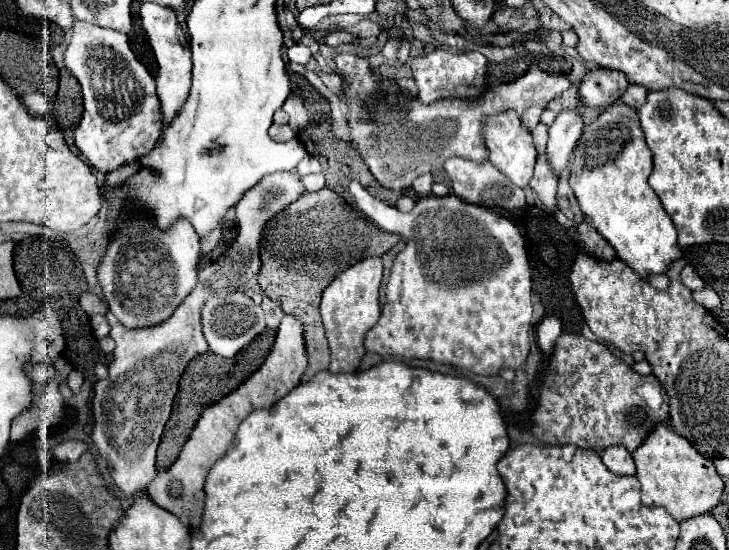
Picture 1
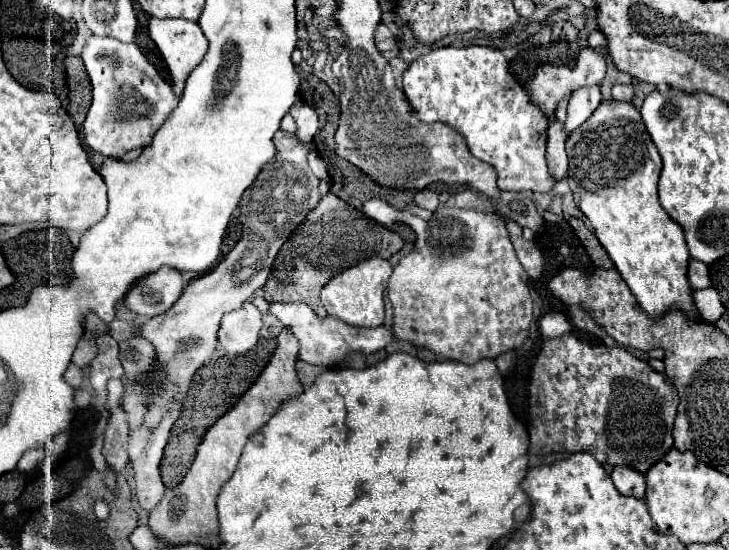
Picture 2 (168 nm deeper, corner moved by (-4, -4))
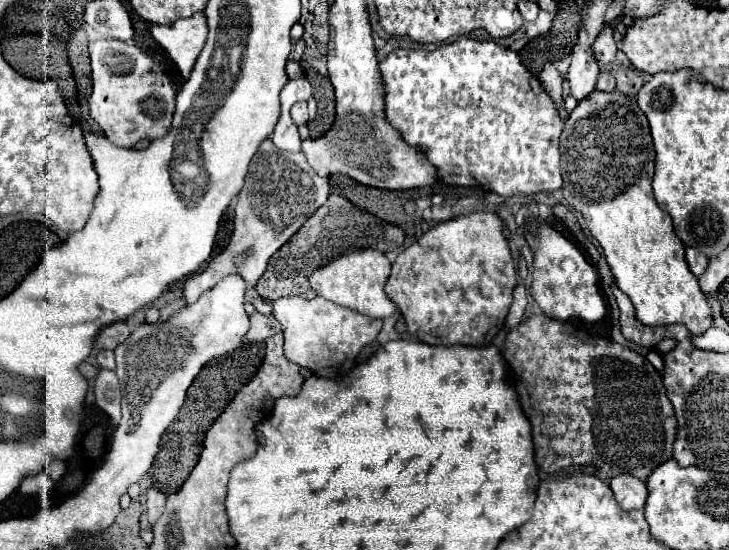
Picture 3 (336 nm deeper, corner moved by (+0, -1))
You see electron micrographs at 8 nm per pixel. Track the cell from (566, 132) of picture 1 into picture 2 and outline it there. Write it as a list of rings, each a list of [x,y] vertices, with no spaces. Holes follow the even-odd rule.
[[[599,86],[591,88],[579,88],[577,92],[571,94],[569,98],[569,108],[567,108],[567,120],[565,120],[565,134],[569,136],[575,128],[579,128],[589,116],[599,108],[601,104],[601,92]]]

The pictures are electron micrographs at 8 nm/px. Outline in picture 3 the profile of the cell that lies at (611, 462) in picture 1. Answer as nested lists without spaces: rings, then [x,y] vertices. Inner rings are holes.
[[[619,475],[611,479],[611,491],[623,511],[643,509],[647,501],[647,485],[633,475]]]

